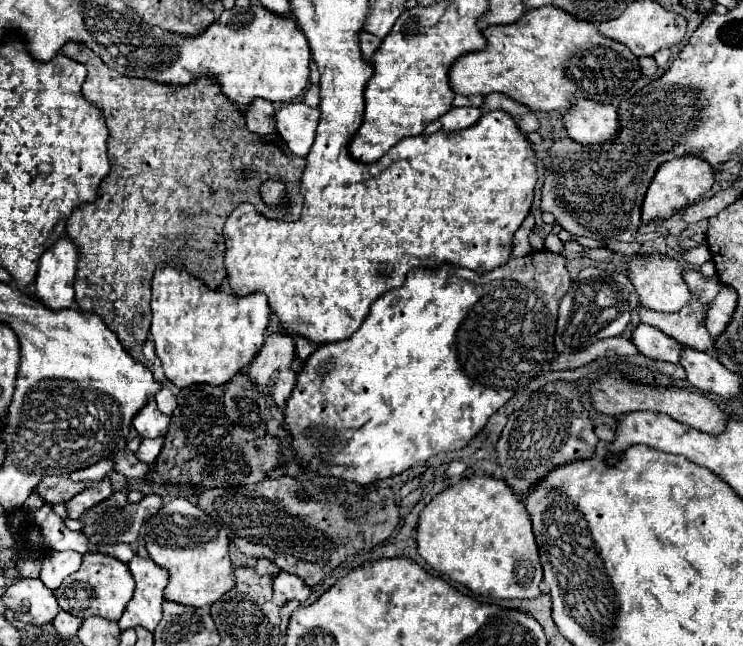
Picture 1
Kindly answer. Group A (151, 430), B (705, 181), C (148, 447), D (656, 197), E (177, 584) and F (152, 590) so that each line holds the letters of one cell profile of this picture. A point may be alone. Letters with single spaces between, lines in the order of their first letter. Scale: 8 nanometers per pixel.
A
B D
C
E
F

